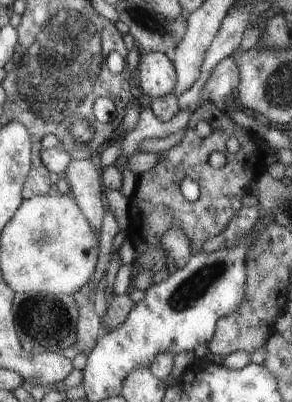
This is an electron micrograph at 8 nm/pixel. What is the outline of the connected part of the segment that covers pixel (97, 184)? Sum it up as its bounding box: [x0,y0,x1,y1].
[63,158,105,234]

